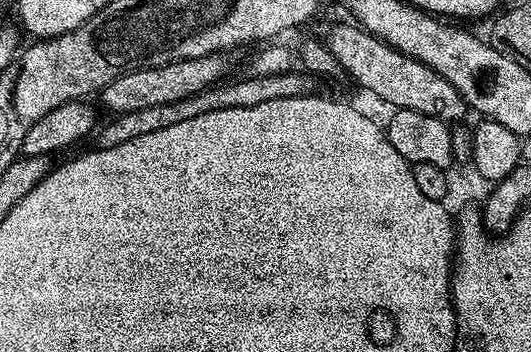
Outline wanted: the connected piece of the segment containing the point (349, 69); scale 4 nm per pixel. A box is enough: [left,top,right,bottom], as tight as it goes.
[327,23,467,122]

